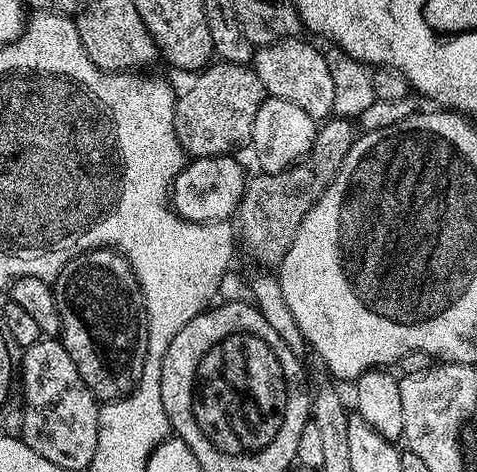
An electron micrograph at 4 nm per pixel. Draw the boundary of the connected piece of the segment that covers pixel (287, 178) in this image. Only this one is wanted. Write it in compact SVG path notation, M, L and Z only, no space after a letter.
M330 117L318 129L317 139L300 162L289 166L283 172L258 173L257 178L250 177L246 181L235 222L239 227L240 245L242 242L249 249L250 256L261 265L261 268L276 267L287 256L307 212L311 212L319 196L323 196L325 189L332 184L347 152L351 152L354 137L355 126L350 119Z

